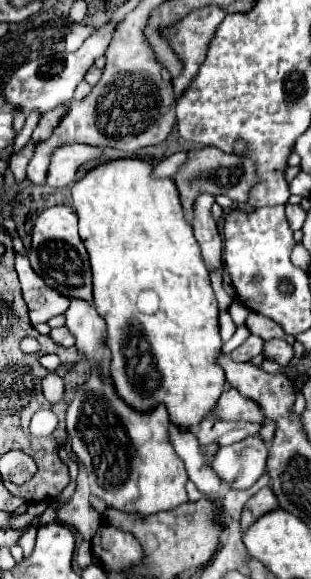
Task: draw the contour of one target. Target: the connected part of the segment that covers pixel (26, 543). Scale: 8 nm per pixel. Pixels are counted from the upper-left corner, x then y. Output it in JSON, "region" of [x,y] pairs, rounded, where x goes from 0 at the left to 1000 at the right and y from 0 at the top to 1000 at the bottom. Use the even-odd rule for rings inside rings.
{"region":[[[103,903],[96,910],[90,910],[90,917],[71,924],[71,931],[64,931],[64,945],[77,948],[77,962],[96,962],[103,959],[103,952],[109,952],[109,934],[116,934],[116,907]]]}

